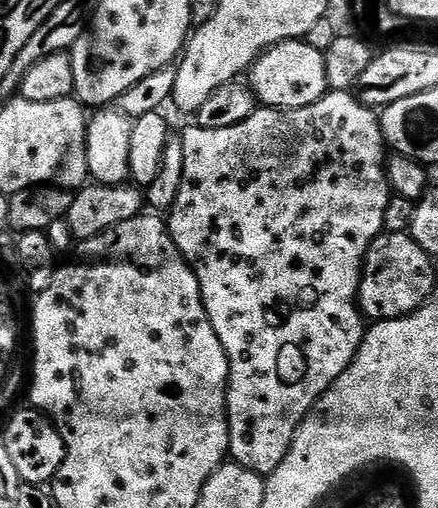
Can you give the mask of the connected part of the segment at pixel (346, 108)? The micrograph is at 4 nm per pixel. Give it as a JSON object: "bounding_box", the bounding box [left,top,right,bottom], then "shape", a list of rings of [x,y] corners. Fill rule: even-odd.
{"bounding_box":[168,90,392,477],"shape":[[[327,90],[325,97],[320,101],[316,101],[312,105],[304,105],[300,109],[282,111],[278,107],[262,107],[254,111],[252,117],[248,117],[248,121],[240,121],[240,125],[228,125],[228,129],[204,129],[197,125],[191,125],[187,131],[181,132],[181,137],[184,145],[184,181],[180,181],[180,193],[176,193],[174,206],[168,212],[168,230],[178,247],[178,252],[186,258],[186,262],[190,264],[190,268],[193,269],[194,275],[198,279],[202,304],[212,321],[212,329],[216,329],[216,337],[220,337],[220,345],[224,345],[226,360],[230,362],[230,382],[226,384],[226,420],[230,423],[229,458],[235,463],[244,465],[244,469],[252,469],[257,475],[268,477],[274,472],[276,465],[280,465],[280,461],[284,461],[284,457],[292,445],[292,437],[296,437],[296,429],[304,421],[304,417],[310,412],[312,405],[316,405],[322,398],[322,394],[338,380],[340,373],[344,373],[344,369],[348,369],[348,365],[352,365],[362,344],[362,338],[366,336],[368,330],[367,320],[364,318],[362,310],[358,308],[357,300],[358,286],[362,280],[362,262],[366,259],[370,242],[384,230],[384,209],[388,209],[388,201],[392,194],[390,183],[386,179],[388,148],[386,140],[382,138],[382,121],[379,112],[375,108],[365,107],[358,100],[357,94],[349,91]]]}

